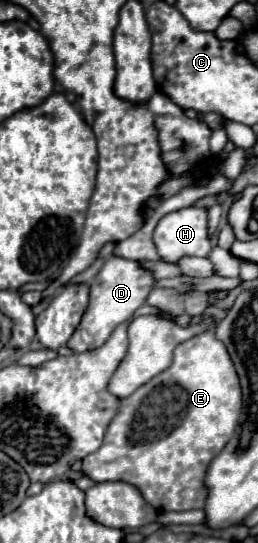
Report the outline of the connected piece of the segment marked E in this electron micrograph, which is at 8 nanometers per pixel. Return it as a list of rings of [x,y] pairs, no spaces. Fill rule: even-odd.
[[[208,330],[182,342],[174,350],[174,362],[170,368],[154,376],[148,384],[140,386],[132,396],[120,400],[120,408],[104,434],[102,446],[82,460],[80,470],[94,482],[120,480],[136,486],[144,500],[158,512],[204,508],[208,498],[208,486],[204,482],[206,470],[212,458],[216,458],[216,454],[220,454],[220,450],[232,438],[240,410],[240,380],[236,378],[236,370],[228,352],[224,350],[224,344],[216,340],[212,330]]]

